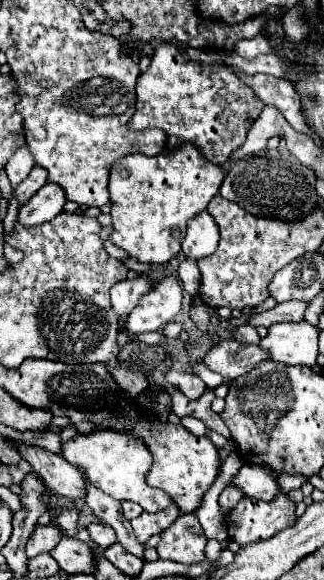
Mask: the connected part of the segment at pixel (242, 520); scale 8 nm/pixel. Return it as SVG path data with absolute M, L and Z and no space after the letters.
M285 496L263 502L257 498L243 498L227 516L229 540L247 546L275 536L279 530L295 524L295 504Z

